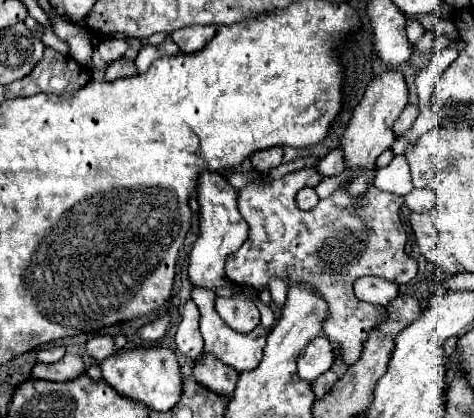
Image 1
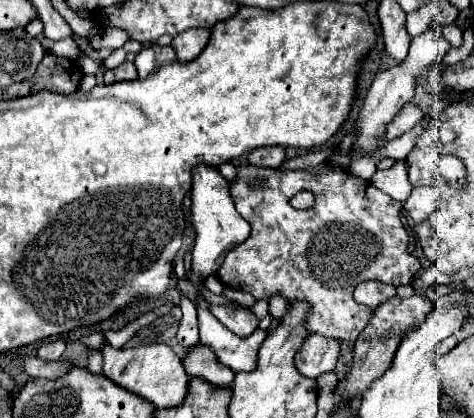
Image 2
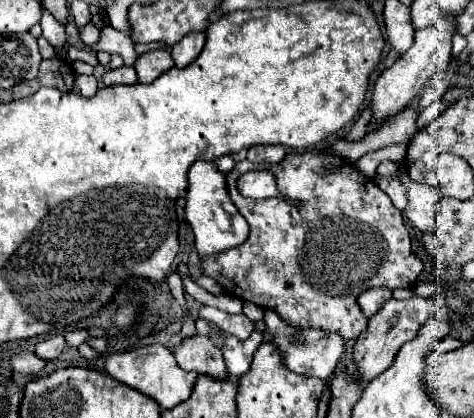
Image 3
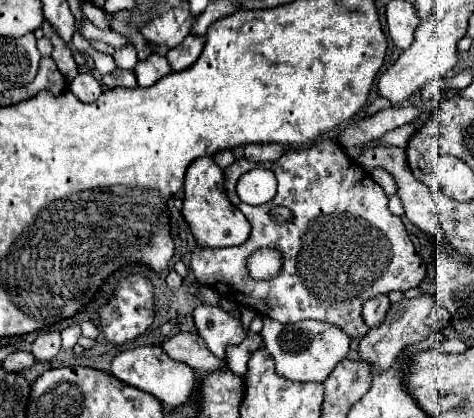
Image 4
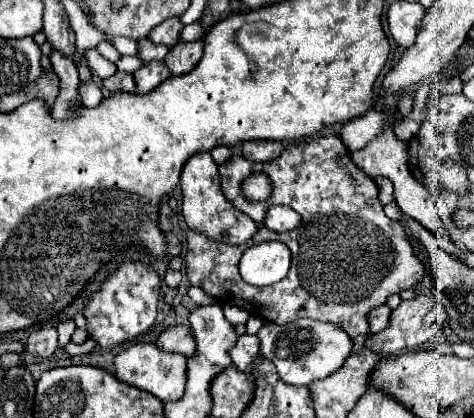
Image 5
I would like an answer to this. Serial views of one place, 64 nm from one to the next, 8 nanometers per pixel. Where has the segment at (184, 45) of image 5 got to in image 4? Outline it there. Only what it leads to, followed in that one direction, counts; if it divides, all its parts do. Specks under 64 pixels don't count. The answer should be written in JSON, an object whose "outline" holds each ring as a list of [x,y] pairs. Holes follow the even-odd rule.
{"outline":[[[190,34],[184,38],[184,42],[180,46],[170,48],[166,58],[168,58],[172,70],[180,72],[180,70],[190,68],[198,60],[198,56],[202,54],[202,48],[204,48],[204,36]]]}

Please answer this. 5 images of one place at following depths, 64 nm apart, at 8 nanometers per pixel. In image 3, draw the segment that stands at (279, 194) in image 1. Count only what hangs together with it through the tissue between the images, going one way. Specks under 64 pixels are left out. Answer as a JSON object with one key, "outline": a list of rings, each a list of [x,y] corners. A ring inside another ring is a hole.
{"outline":[[[302,152],[288,154],[280,164],[252,164],[242,160],[226,174],[228,192],[234,206],[250,224],[250,236],[244,244],[230,248],[218,256],[202,260],[202,270],[206,276],[218,280],[224,294],[236,296],[244,302],[254,302],[264,308],[280,312],[284,322],[292,326],[316,328],[326,332],[338,332],[344,340],[356,340],[360,332],[366,330],[368,318],[356,302],[356,296],[368,288],[412,288],[422,272],[422,260],[410,250],[410,236],[402,222],[400,210],[390,202],[374,180],[356,172],[354,164],[338,158],[326,156],[324,152]],[[250,170],[268,170],[276,178],[276,188],[280,196],[252,200],[244,198],[236,184],[238,178]],[[286,198],[298,198],[302,206],[290,206]]]}

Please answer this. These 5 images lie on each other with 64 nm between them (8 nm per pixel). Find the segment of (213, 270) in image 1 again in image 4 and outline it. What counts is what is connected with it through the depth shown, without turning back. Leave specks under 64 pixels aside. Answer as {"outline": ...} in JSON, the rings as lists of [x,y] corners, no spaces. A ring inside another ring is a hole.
{"outline":[[[196,158],[188,170],[184,180],[184,208],[182,214],[186,222],[190,224],[190,230],[196,238],[196,242],[204,248],[224,248],[224,246],[238,246],[248,240],[250,236],[250,224],[244,218],[240,210],[236,210],[224,190],[224,174],[214,164],[212,158]]]}

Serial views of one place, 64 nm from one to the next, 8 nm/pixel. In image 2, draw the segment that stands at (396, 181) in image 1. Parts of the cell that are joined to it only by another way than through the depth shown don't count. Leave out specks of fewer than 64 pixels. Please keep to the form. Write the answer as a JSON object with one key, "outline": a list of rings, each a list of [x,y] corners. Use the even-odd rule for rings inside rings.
{"outline":[[[396,160],[388,170],[376,170],[376,174],[372,176],[372,184],[398,202],[406,202],[414,188],[408,180],[408,166],[404,160]]]}

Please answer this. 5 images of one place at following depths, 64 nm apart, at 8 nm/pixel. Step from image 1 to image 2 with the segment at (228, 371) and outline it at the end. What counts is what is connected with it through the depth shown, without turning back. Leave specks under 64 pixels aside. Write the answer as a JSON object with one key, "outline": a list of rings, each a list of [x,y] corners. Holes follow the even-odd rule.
{"outline":[[[200,344],[192,348],[184,360],[184,368],[188,376],[198,376],[218,388],[232,388],[234,372],[228,366],[220,364],[216,354],[208,346]]]}

